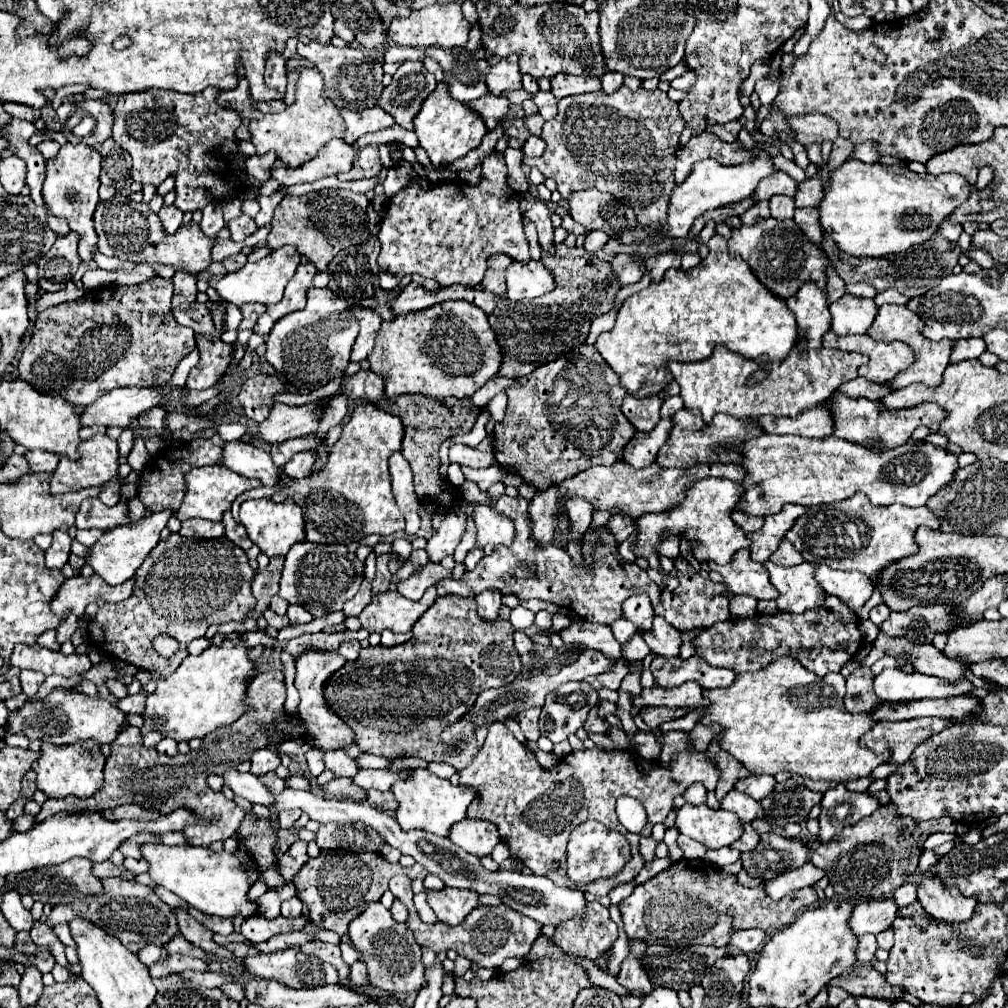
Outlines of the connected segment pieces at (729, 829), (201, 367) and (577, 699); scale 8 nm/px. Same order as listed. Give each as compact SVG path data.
M686 803L676 815L676 827L682 835L700 841L706 849L732 845L742 835L742 823L732 811L714 811L708 805Z
M196 337L198 349L200 349L200 363L190 371L186 387L188 389L208 389L210 385L216 385L230 365L232 359L232 345L222 341L210 341L208 337Z
M568 681L546 695L540 715L540 733L552 743L566 741L586 721L586 715L600 701L598 691L586 681Z

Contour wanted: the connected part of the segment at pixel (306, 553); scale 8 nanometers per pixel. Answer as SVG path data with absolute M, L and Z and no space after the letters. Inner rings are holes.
M296 543L294 553L286 555L282 579L280 579L280 597L288 603L302 605L314 617L322 617L330 611L340 611L346 601L350 601L362 583L364 563L350 553L346 545L320 545L320 543Z

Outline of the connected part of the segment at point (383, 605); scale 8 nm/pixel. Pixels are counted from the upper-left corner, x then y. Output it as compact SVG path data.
M430 587L420 601L402 597L400 593L380 593L360 615L360 623L370 633L390 629L394 633L408 633L422 613L436 601L436 587Z

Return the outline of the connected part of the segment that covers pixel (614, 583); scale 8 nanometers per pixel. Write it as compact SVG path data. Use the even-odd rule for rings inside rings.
M502 495L498 499L498 503L492 507L498 509L500 513L508 515L514 521L514 525L516 525L514 543L510 547L496 547L490 557L484 557L476 565L474 571L466 571L460 579L452 579L452 577L442 579L440 585L444 585L448 593L454 593L460 597L470 597L470 595L482 593L484 589L496 587L504 595L514 593L520 601L542 599L542 601L548 601L558 607L574 611L584 621L602 623L602 625L610 625L612 621L620 619L622 603L628 597L646 593L648 583L650 583L648 573L644 569L640 569L636 563L624 561L624 557L616 549L598 545L592 555L592 565L588 566L585 561L582 561L580 565L574 564L574 559L566 551L566 547L572 541L572 535L570 535L572 523L566 513L558 513L558 545L542 547L534 541L532 521L528 517L528 501L524 497ZM534 555L538 555L538 557L534 557ZM522 561L526 561L526 565L538 565L538 569L542 569L542 573L538 573L540 577L530 577L530 573L526 573L526 569L522 569Z

